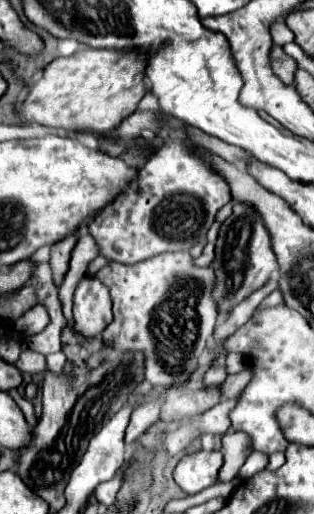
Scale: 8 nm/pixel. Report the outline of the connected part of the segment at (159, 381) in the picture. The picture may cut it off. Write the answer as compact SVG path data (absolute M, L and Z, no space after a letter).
M166 252L130 266L112 262L98 272L98 278L102 278L102 282L110 288L114 310L114 320L104 328L102 342L120 352L142 352L144 380L154 388L184 388L188 378L196 372L198 358L216 326L218 304L214 300L214 268L196 266L190 252Z

